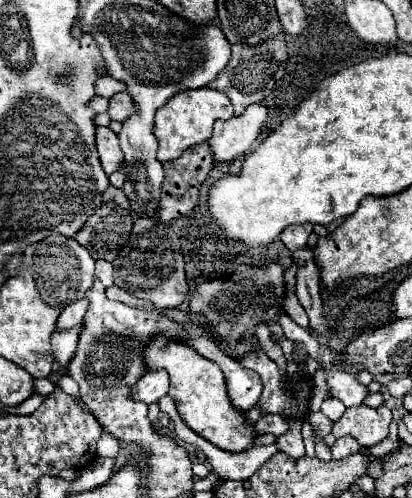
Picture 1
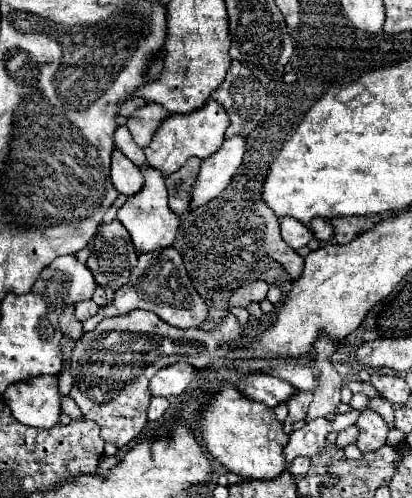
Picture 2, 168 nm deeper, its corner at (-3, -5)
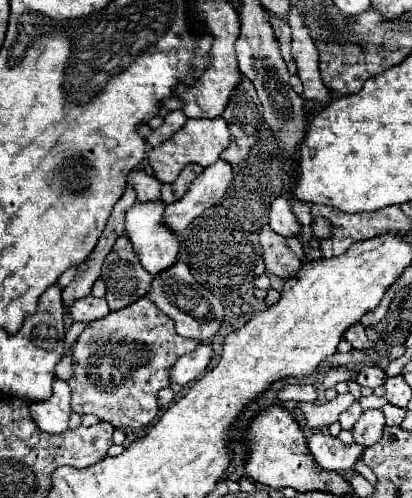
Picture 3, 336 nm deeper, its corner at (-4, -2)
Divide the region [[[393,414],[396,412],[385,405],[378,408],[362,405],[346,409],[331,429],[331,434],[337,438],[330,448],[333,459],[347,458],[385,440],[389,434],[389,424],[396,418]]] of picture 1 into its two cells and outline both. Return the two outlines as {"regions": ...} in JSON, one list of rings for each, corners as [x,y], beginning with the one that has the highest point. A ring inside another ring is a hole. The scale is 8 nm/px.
{"regions":[[[[385,405],[348,408],[342,418],[333,424],[331,434],[337,439],[352,437],[363,449],[367,449],[388,437],[389,424],[396,418],[393,414],[396,412]]],[[[352,437],[339,438],[334,442],[331,449],[333,454],[333,459],[341,460],[342,458],[347,458],[356,452],[363,450],[362,446],[359,445],[357,440],[352,439]]]]}

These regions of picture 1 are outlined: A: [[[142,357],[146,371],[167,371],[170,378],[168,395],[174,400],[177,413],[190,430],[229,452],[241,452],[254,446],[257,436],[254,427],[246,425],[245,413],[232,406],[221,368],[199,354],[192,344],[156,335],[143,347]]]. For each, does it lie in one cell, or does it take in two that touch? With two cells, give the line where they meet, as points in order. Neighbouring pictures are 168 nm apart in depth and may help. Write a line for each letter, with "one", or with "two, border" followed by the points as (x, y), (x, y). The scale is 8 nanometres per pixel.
A: one

